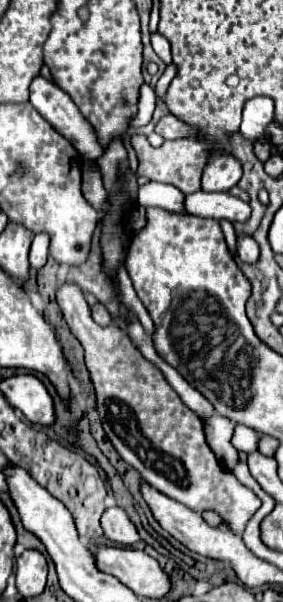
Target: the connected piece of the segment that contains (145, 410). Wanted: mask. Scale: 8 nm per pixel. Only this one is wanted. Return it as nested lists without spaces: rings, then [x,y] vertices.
[[[61,283],[57,289],[57,303],[59,303],[63,317],[69,323],[71,331],[75,333],[75,337],[81,341],[81,345],[85,349],[85,363],[87,363],[87,369],[91,373],[91,381],[93,381],[93,387],[97,393],[97,409],[99,409],[99,415],[103,421],[103,429],[105,429],[107,437],[111,439],[113,447],[117,449],[117,453],[121,455],[121,459],[125,463],[129,463],[131,467],[135,467],[141,473],[141,477],[151,487],[159,489],[163,495],[187,505],[189,509],[193,509],[197,513],[207,511],[207,509],[217,511],[221,515],[221,519],[229,523],[229,529],[235,531],[237,535],[241,535],[247,521],[261,507],[261,501],[251,489],[247,489],[243,483],[239,483],[235,475],[227,473],[219,465],[213,451],[205,443],[203,421],[181,403],[179,395],[169,387],[163,373],[153,363],[149,363],[139,353],[137,347],[133,347],[133,341],[127,337],[127,333],[123,329],[119,329],[117,325],[101,327],[93,321],[89,305],[87,305],[85,295],[79,285]]]

